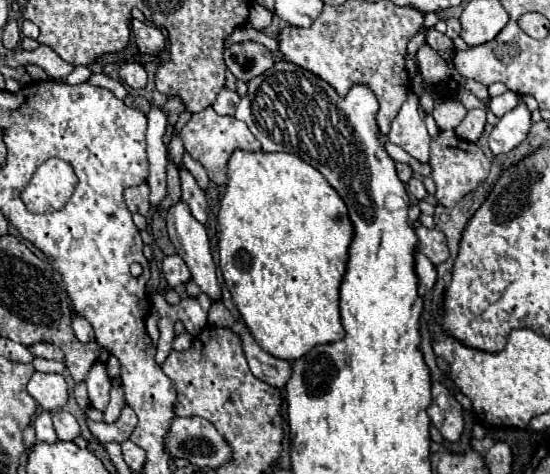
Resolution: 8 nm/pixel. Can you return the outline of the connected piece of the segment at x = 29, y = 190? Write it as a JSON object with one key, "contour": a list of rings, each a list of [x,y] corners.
{"contour":[[[47,159],[21,191],[21,199],[32,213],[57,211],[71,197],[75,183],[77,179],[69,163],[63,159]]]}

